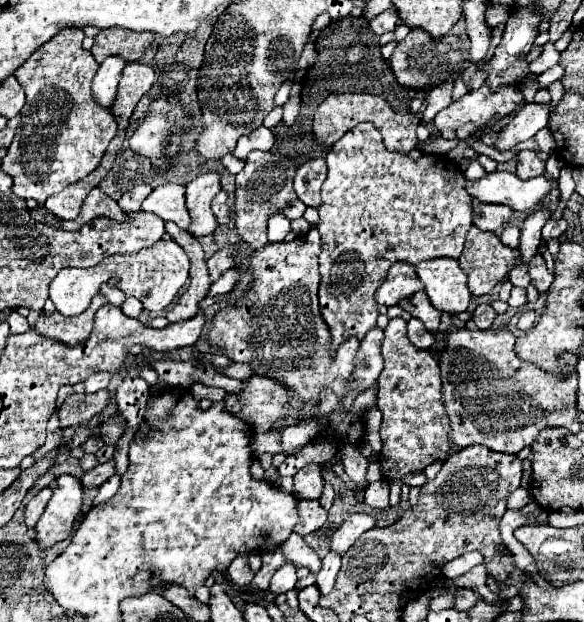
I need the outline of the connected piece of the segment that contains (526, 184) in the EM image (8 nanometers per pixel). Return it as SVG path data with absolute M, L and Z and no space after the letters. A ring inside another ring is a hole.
M496 170L476 182L466 180L466 190L480 202L506 204L512 210L530 212L550 194L552 180L546 176L520 180L516 174Z

